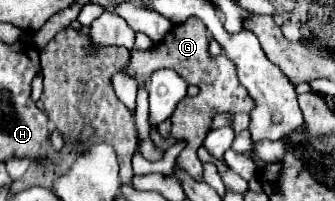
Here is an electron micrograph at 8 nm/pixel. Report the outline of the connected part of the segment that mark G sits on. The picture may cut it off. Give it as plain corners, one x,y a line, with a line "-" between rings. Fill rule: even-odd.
190,17
186,23
182,25
174,25
172,31
150,51
132,51
132,61
126,69
128,75
132,75
138,85
144,85
148,81
148,75
160,67
170,67
174,69
186,83
194,83
200,87
198,95
186,96
180,105
176,107
176,111
172,113
172,135
174,137
184,137
186,139
186,147
184,151
178,155
178,165
194,179
194,181
202,181
202,161
196,157
198,147
202,145
206,133
210,131
212,119
216,113
246,113
250,115
252,109
256,107
254,99
248,95
248,91
240,85
238,81
238,73
236,67
230,59
226,59
224,55
212,57
210,55
210,35
206,25
196,19

